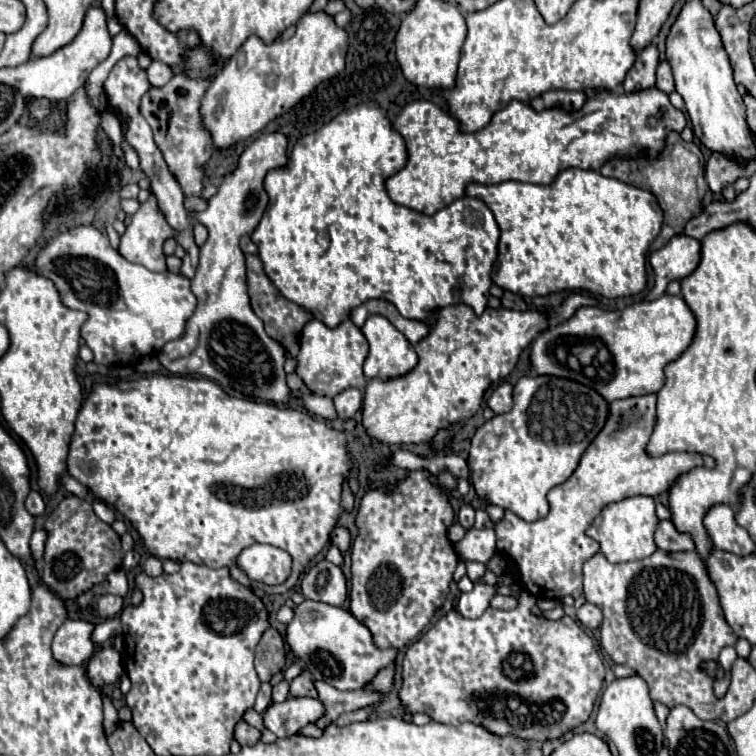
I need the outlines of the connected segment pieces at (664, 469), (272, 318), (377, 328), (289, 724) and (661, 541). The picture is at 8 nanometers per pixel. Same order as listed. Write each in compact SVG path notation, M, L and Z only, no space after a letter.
M656 394L614 400L608 404L608 418L600 434L590 442L582 454L574 474L560 486L550 490L550 512L544 520L524 522L508 512L494 526L498 538L498 552L514 558L518 568L518 582L536 598L556 598L570 594L582 596L582 566L592 558L600 544L588 538L586 530L600 510L628 496L658 496L670 490L674 482L698 468L714 468L714 458L696 452L668 452L664 456L650 456L646 452L648 438L656 422Z
M248 254L246 256L246 276L248 276L250 306L252 306L254 314L264 322L268 336L274 338L276 342L280 342L292 356L296 356L298 354L298 338L302 334L302 326L306 326L306 322L312 318L312 314L278 294L278 290L272 286L272 282L264 274L262 262L260 262L260 258L256 254Z
M370 316L362 328L370 352L364 362L366 378L390 378L390 374L406 374L418 364L414 346L384 318Z
M288 696L282 704L270 704L268 710L262 714L262 718L264 728L274 732L278 738L288 738L306 724L320 720L324 714L326 708L318 698Z
M660 520L658 530L654 534L656 546L666 550L666 552L688 552L688 550L696 550L694 540L690 534L676 530L676 526L670 520Z

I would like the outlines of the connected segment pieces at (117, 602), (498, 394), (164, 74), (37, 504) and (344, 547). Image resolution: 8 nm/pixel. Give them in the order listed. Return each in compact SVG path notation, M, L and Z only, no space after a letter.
M106 594L106 596L100 596L98 602L96 602L96 610L102 618L114 618L122 612L122 606L124 606L124 600L122 596L112 596L112 594Z
M502 382L488 398L488 406L494 410L494 414L510 412L512 410L512 384Z
M152 60L152 64L148 66L148 80L150 86L164 86L170 80L170 66L164 62L156 62Z
M30 492L28 498L26 498L26 502L24 502L24 506L26 506L26 510L32 516L40 516L44 512L44 500L42 500L42 496L38 492Z
M341 526L335 527L331 536L331 542L338 546L343 556L345 556L351 545L351 536L348 529Z

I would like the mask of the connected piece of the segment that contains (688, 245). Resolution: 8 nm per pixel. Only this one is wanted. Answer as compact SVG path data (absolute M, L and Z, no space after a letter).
M674 236L666 246L650 254L650 266L654 270L654 288L644 300L660 298L672 280L682 280L700 262L700 242L688 236Z

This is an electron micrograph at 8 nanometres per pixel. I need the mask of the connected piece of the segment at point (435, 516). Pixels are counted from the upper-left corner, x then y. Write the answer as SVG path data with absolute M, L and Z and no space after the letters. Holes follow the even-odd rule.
M414 470L392 488L388 484L370 488L358 508L356 528L358 536L352 544L352 590L350 590L350 612L372 632L378 648L404 648L416 640L422 630L430 624L434 612L444 604L452 572L458 564L458 554L448 540L448 528L454 522L454 510L450 504L450 494L458 488L458 478L444 470L442 474L432 474L430 470ZM436 476L438 484L430 478ZM410 602L422 602L424 612L406 618L404 612Z

